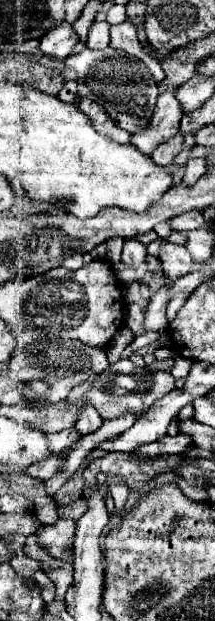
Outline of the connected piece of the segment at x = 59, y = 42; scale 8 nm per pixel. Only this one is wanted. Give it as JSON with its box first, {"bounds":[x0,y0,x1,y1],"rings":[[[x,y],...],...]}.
{"bounds":[40,23,78,59],"rings":[[[60,23],[58,27],[52,27],[42,39],[40,39],[40,49],[42,53],[56,57],[56,59],[64,59],[72,53],[74,45],[78,43],[78,35],[74,31],[74,27],[70,23]]]}

